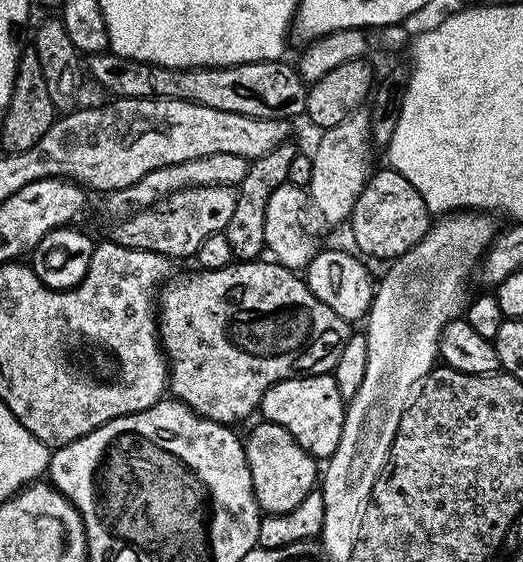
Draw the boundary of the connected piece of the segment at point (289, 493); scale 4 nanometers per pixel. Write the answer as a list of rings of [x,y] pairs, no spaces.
[[[257,421],[250,429],[249,436],[244,436],[243,442],[257,505],[265,515],[282,515],[295,509],[295,505],[299,505],[299,501],[303,501],[303,497],[307,497],[307,493],[318,486],[318,460],[308,455],[299,441],[295,441],[295,437],[291,437],[291,433],[283,429],[283,425]]]

